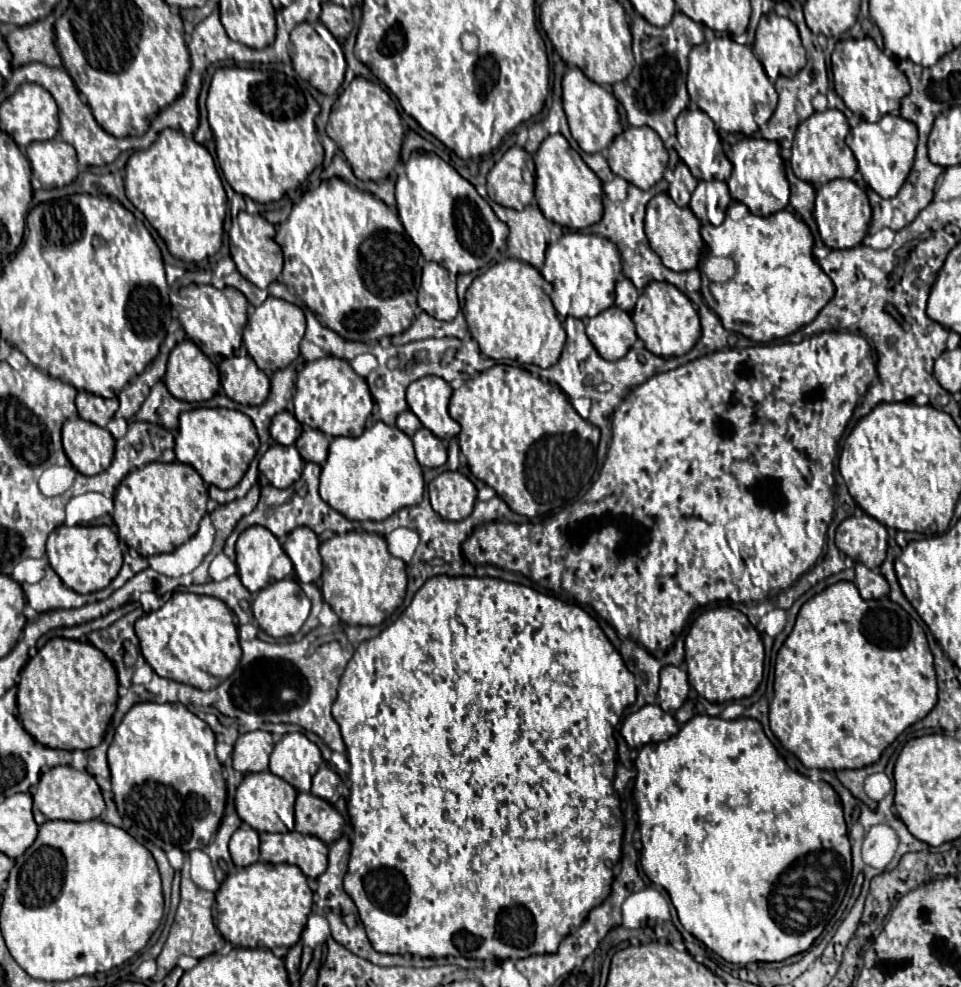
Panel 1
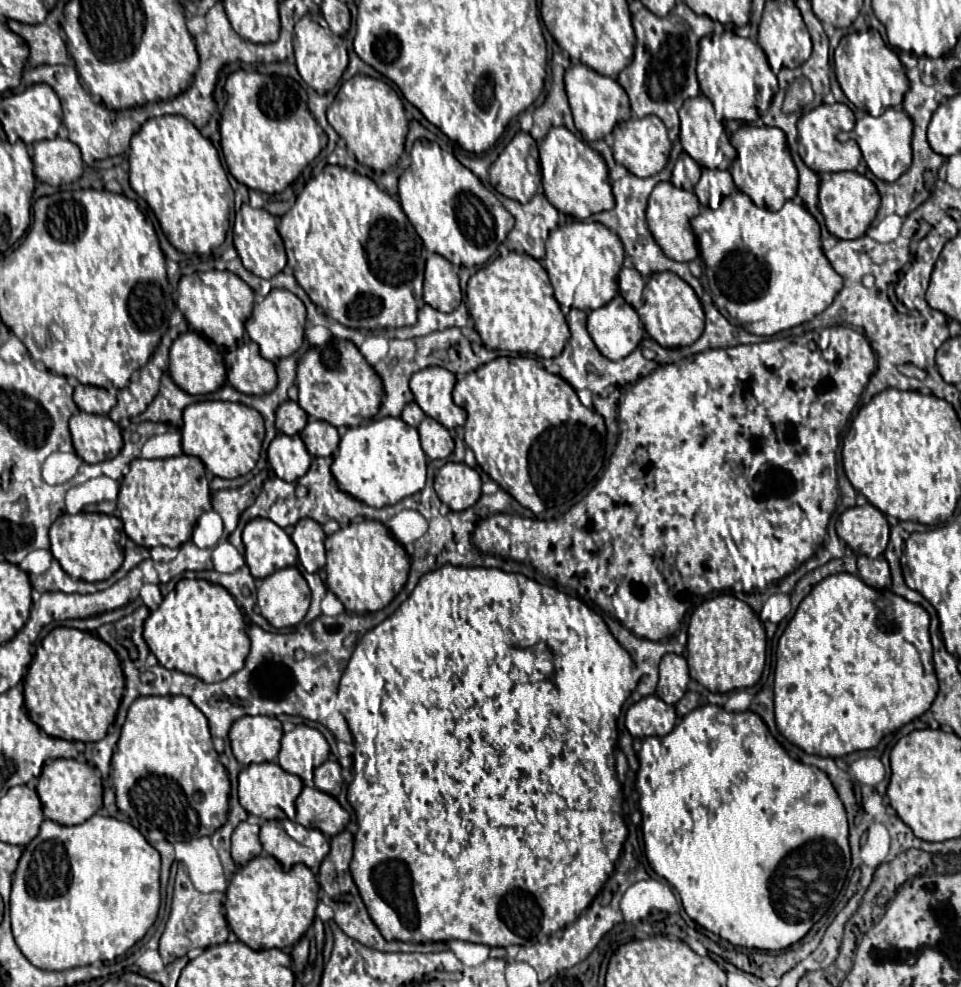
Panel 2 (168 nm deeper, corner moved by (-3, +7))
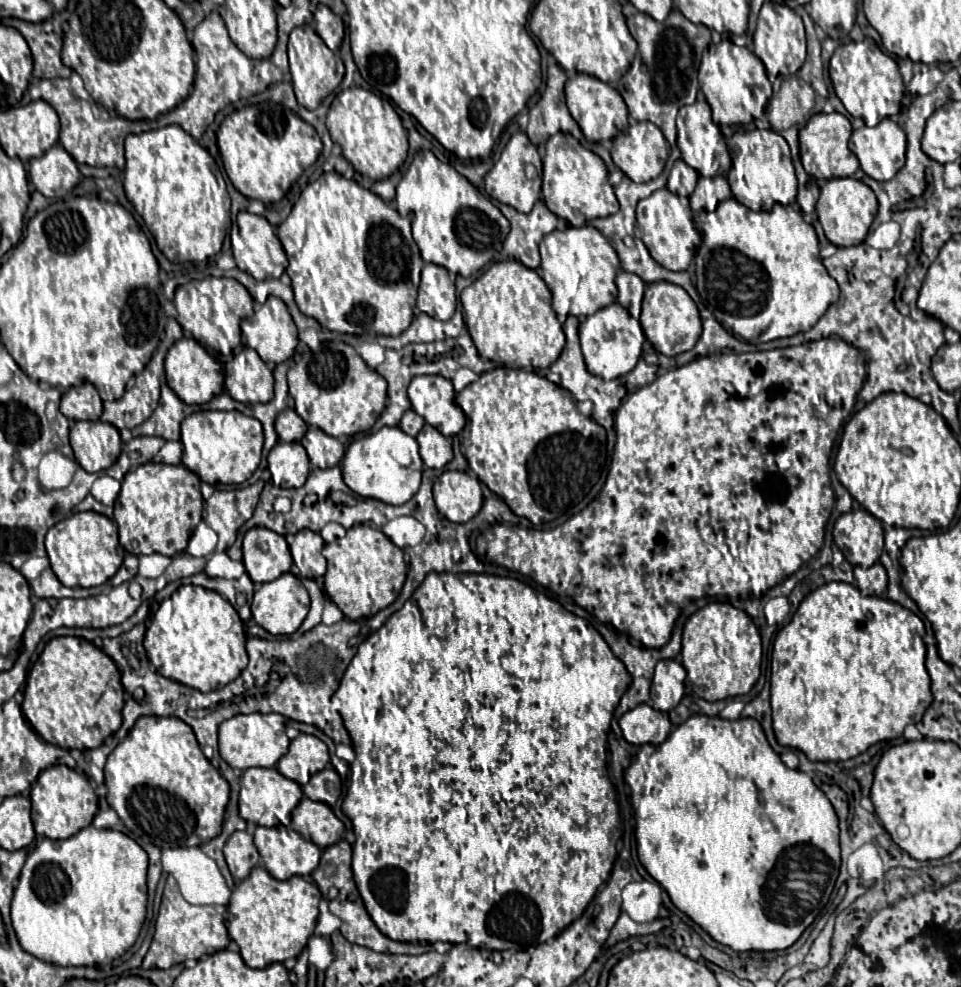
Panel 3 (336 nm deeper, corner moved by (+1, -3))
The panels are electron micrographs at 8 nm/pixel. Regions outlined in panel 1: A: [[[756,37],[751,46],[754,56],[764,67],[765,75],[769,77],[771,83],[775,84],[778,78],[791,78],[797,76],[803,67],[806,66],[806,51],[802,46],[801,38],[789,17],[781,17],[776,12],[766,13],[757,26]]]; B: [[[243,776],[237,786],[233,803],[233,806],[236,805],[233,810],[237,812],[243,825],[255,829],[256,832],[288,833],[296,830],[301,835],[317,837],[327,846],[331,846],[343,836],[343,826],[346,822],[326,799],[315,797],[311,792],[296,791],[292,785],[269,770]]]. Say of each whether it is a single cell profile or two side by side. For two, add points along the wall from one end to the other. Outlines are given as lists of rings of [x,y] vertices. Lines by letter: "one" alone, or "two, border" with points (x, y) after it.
A: one
B: two, border (299, 792), (295, 797), (293, 806), (295, 829)

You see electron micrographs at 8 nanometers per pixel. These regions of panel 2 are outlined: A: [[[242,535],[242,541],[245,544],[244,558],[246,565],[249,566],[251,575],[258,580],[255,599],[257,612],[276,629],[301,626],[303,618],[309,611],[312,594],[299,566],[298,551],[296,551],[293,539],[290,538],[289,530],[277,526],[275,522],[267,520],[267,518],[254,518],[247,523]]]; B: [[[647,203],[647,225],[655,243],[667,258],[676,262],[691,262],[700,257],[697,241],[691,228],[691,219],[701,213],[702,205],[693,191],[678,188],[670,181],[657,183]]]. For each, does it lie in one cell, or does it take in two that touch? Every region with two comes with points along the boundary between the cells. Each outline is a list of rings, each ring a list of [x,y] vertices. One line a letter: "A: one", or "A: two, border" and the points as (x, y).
A: two, border (298, 566), (277, 569), (258, 580)
B: one

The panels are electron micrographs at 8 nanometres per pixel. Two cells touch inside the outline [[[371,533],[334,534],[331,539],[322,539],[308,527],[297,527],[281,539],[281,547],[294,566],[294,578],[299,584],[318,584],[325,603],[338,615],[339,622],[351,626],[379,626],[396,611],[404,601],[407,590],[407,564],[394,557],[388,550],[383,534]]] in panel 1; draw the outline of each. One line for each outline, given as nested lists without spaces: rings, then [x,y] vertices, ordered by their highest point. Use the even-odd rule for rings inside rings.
[[[297,527],[281,539],[281,547],[294,566],[299,584],[320,583],[323,562],[319,553],[322,537],[308,527]]]
[[[355,530],[345,535],[334,534],[331,539],[322,539],[319,546],[323,562],[319,583],[323,601],[338,615],[340,623],[351,626],[381,625],[402,605],[407,590],[407,564],[390,553],[383,534],[370,531],[371,533],[357,533],[358,530]]]

